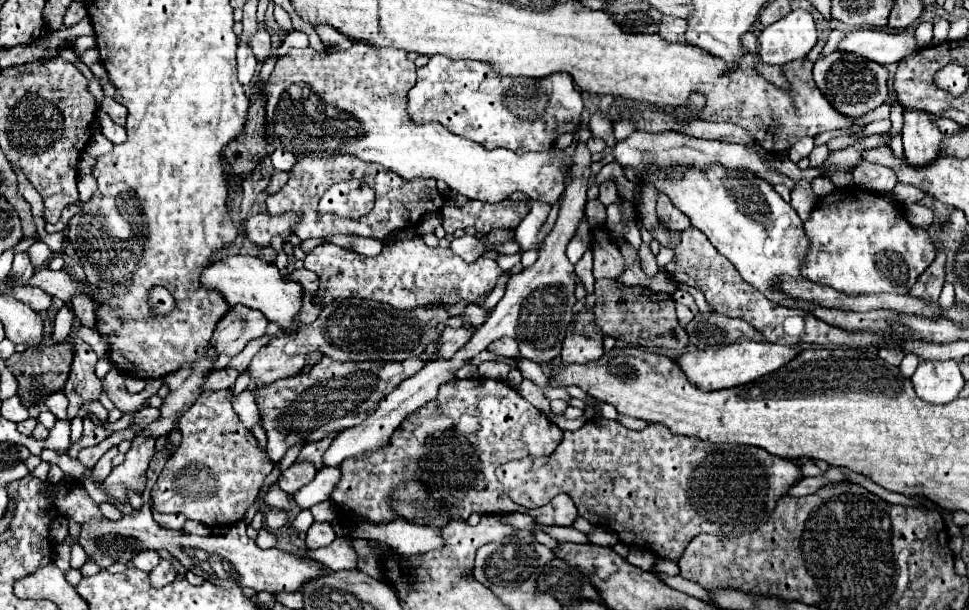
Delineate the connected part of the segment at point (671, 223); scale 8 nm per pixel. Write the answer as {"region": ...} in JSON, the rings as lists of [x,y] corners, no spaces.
{"region":[[[657,192],[657,212],[659,212],[659,220],[669,228],[675,230],[691,228],[689,218],[685,218],[685,214],[681,214],[681,210],[677,210],[673,202],[669,202],[669,196],[663,192]]]}

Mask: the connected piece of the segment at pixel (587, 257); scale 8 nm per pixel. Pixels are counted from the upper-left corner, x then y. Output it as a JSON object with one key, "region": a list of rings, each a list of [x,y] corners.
{"region":[[[591,249],[584,253],[578,263],[575,264],[575,273],[580,278],[588,294],[594,291],[595,279],[592,274],[593,254]]]}

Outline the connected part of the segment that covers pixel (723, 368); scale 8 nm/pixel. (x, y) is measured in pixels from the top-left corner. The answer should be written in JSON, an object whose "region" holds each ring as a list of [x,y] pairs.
{"region":[[[741,340],[729,346],[723,346],[719,350],[693,350],[685,352],[681,358],[677,358],[677,364],[687,374],[687,378],[701,390],[721,390],[721,388],[733,388],[741,384],[749,384],[765,374],[773,374],[781,366],[793,360],[801,352],[799,346],[783,346],[773,344],[767,340],[753,342],[753,340]]]}

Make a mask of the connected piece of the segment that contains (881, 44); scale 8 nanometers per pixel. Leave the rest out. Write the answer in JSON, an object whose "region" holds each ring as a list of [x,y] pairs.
{"region":[[[857,30],[857,32],[847,32],[845,38],[839,42],[841,52],[857,54],[861,58],[869,58],[879,64],[891,64],[899,62],[911,52],[920,50],[926,46],[921,46],[915,42],[913,32],[899,32],[899,34],[889,34],[889,32],[877,32],[877,30]]]}

